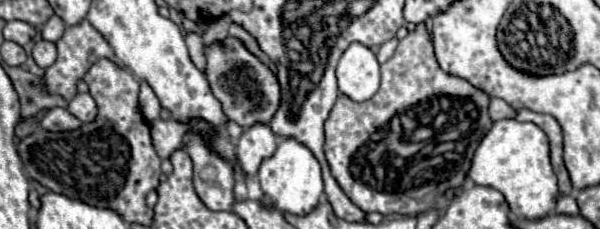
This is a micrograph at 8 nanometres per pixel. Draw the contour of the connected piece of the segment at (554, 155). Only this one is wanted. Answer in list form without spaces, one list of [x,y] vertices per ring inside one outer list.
[[[520,109],[516,119],[518,121],[530,121],[530,123],[538,125],[548,135],[548,139],[550,139],[550,159],[552,159],[554,173],[558,177],[558,187],[560,187],[562,193],[570,193],[572,185],[570,185],[568,171],[564,167],[564,161],[562,161],[562,129],[560,129],[558,121],[552,115],[534,113],[534,111],[528,111],[528,109]]]

